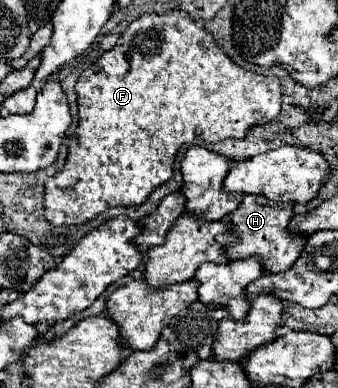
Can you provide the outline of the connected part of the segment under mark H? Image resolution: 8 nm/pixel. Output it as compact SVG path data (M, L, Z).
M245 196L241 204L225 216L225 222L231 226L231 230L225 234L217 234L217 242L221 244L225 258L229 262L259 256L265 272L271 274L285 272L295 264L305 244L305 238L289 234L287 224L291 216L293 216L293 204L281 204L281 202L269 202L267 198Z

